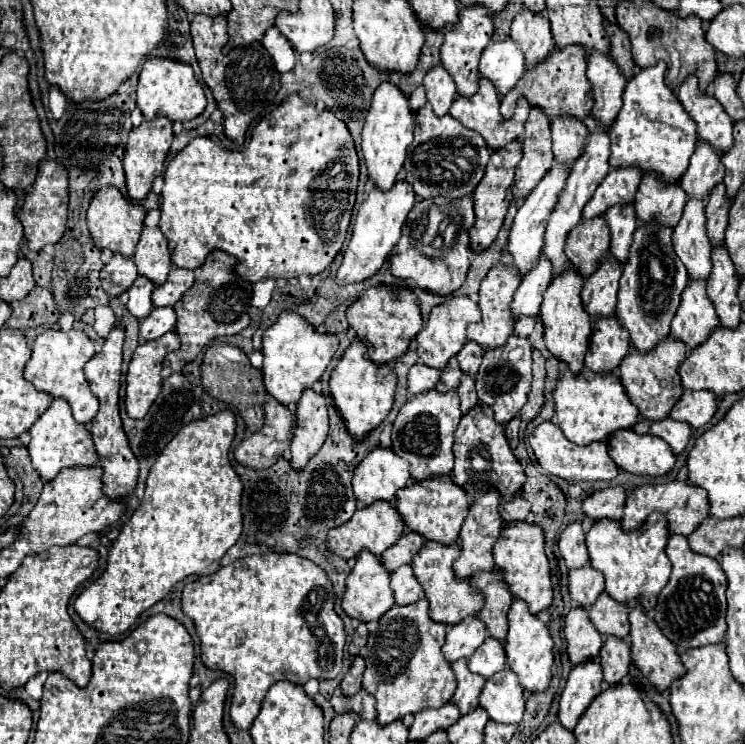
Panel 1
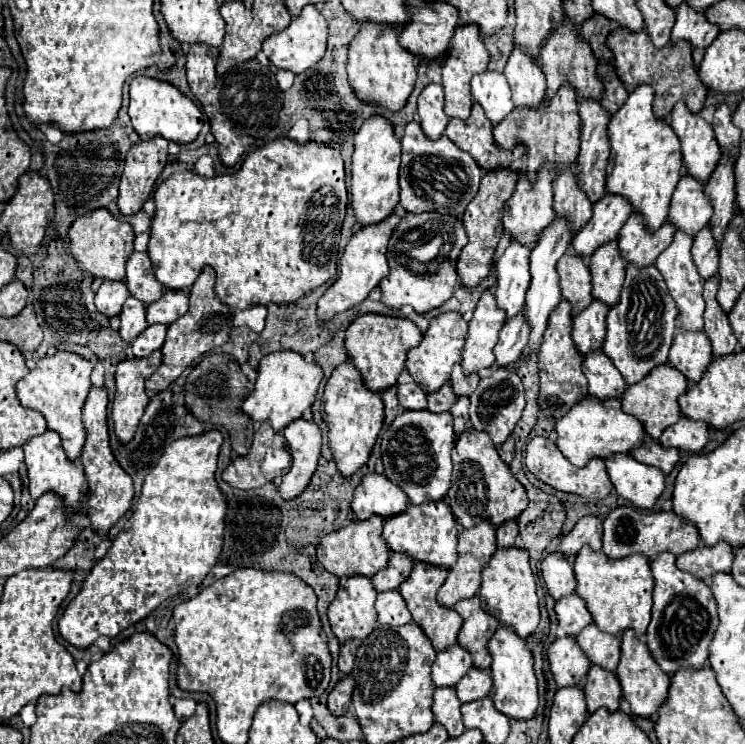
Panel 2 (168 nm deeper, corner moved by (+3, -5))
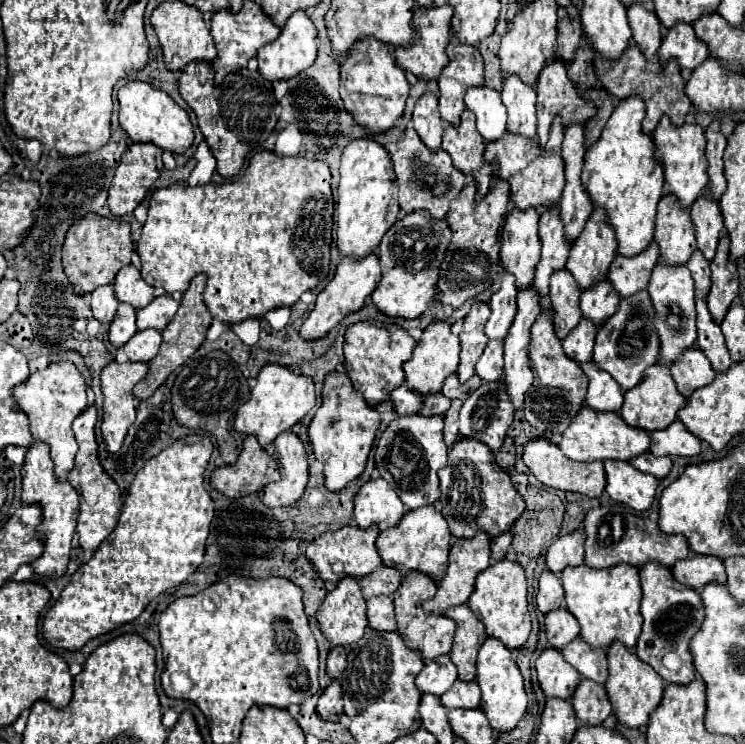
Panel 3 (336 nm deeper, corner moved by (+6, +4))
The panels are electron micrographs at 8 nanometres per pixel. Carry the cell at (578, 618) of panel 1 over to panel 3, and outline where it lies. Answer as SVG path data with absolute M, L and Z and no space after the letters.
M547 648L535 662L537 676L541 690L545 696L557 696L557 698L571 698L575 692L575 686L579 684L581 676L579 672L567 664L561 650Z

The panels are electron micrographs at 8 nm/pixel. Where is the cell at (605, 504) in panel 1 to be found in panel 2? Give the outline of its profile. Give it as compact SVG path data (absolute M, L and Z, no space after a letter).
M582 517L576 527L562 539L558 551L564 557L574 557L578 549L588 545L594 551L600 551L602 547L602 517Z

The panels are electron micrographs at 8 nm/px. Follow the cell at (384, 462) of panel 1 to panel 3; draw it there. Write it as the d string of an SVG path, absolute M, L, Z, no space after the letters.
M383 480L365 482L353 498L355 502L355 524L361 528L379 526L379 530L391 528L405 514L405 506L397 492Z

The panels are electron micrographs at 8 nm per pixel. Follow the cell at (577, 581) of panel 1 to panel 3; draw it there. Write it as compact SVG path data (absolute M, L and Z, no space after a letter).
M557 608L551 610L545 616L545 626L547 626L547 640L555 648L563 648L567 642L575 640L575 636L581 632L579 622L567 608Z

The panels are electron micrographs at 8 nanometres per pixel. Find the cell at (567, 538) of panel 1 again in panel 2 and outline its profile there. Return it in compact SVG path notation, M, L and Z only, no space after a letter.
M552 553L542 561L542 577L548 595L558 601L576 589L572 561L562 553Z

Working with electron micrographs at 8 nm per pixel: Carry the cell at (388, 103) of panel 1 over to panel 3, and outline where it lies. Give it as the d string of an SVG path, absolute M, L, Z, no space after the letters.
M373 138L351 140L341 156L341 182L337 192L337 242L347 256L363 256L375 250L383 234L395 224L399 202L395 190L395 170L383 144Z

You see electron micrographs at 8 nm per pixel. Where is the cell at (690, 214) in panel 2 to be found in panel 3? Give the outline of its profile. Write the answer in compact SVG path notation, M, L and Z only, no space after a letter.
M665 194L657 206L655 242L661 250L661 262L667 264L685 264L697 250L695 224L675 194Z

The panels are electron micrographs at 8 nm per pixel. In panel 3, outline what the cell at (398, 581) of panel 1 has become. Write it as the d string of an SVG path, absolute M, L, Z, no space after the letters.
M371 596L367 598L367 620L369 626L375 630L395 630L397 620L395 620L395 606L391 596Z

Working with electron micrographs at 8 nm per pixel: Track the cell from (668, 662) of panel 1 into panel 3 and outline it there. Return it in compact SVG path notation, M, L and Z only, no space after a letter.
M615 640L607 650L609 658L609 678L605 682L609 700L613 704L613 714L617 716L619 722L631 726L631 728L641 728L649 722L649 714L659 706L663 698L663 688L665 680L655 674L651 666L647 666L643 660L639 660L637 654L633 654L631 648L623 646L619 640Z

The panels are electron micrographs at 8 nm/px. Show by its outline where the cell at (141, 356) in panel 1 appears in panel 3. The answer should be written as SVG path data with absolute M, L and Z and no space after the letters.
M111 362L103 368L101 372L101 390L105 396L103 402L103 424L101 424L101 434L103 440L107 444L109 452L117 452L125 440L125 434L129 430L129 426L135 422L135 396L133 396L133 386L147 374L147 362L125 362L125 364L117 364Z

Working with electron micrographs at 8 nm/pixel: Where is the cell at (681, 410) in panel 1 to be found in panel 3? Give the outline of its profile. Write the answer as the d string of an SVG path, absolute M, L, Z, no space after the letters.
M675 420L663 430L651 432L651 448L655 456L697 456L701 452L701 440L691 434L683 422Z

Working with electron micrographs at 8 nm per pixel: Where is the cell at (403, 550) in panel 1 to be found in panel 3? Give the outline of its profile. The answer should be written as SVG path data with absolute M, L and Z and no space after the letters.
M379 566L379 570L359 578L359 586L363 590L363 596L375 596L375 594L393 594L397 586L401 584L401 574L397 568L391 566Z

